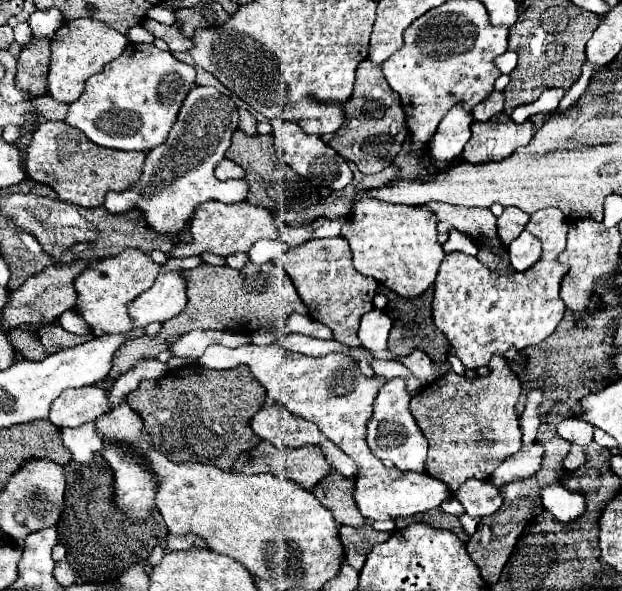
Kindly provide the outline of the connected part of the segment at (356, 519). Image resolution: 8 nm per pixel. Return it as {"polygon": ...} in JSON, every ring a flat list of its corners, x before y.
{"polygon":[[330,471,324,479,320,479,320,483,312,489,312,495,316,495,316,499,320,503,324,503,326,509,332,511,336,523,340,525,352,525,352,527,360,527,364,525,364,517,360,515,360,511,356,509,354,497,354,481,350,477,344,477,340,473]]}

